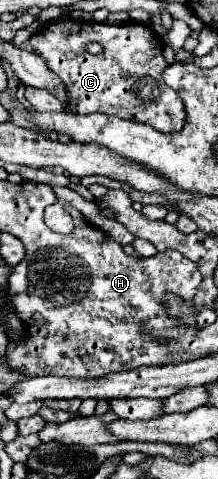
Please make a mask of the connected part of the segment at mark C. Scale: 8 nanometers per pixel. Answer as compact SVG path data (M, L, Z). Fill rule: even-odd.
M73 18L53 20L33 34L29 42L47 62L47 68L61 78L69 96L69 106L77 114L115 114L125 120L155 126L159 132L179 132L183 128L183 102L161 78L167 68L163 58L165 44L147 24L101 24ZM89 42L99 42L103 52L89 54Z

